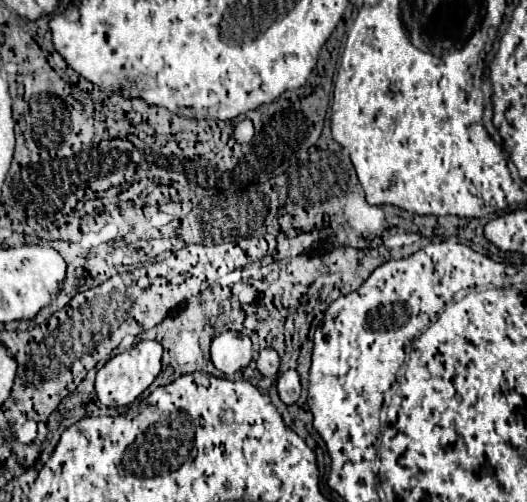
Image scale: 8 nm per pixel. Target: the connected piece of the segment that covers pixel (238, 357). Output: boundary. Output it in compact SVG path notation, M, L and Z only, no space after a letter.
M223 332L211 344L211 362L225 376L249 366L251 358L251 340L239 332Z

